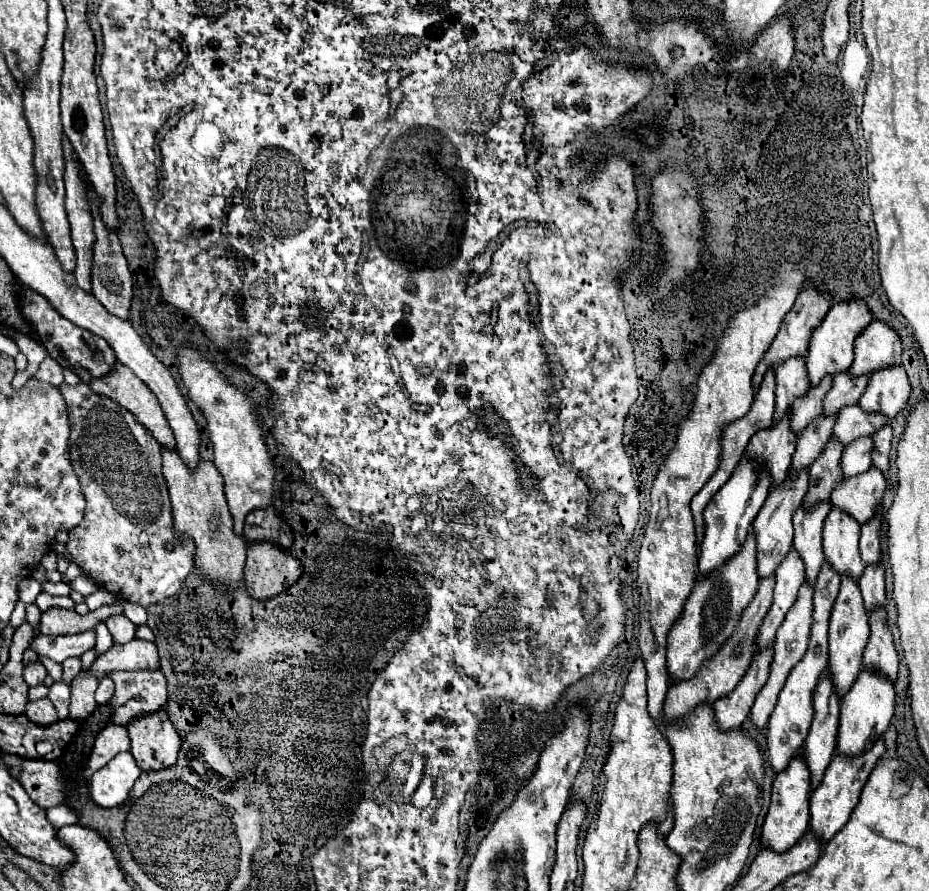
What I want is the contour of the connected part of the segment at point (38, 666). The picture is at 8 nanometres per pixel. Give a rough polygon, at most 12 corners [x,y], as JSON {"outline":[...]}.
{"outline":[[40,661],[24,667],[24,681],[42,685],[46,669]]}

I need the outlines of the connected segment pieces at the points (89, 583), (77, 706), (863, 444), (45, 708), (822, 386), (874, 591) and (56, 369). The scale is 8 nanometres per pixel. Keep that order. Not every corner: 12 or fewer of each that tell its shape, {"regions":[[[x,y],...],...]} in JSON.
{"regions":[[[85,574],[73,580],[71,588],[85,597],[99,589]],[[96,653],[80,657],[82,671],[72,681],[70,717],[84,719],[96,709]],[[872,437],[844,447],[844,477],[872,467]],[[50,699],[30,701],[26,717],[40,725],[58,721]],[[832,377],[792,403],[792,429],[796,435],[818,415]],[[866,565],[858,587],[868,611],[886,605],[884,565]],[[52,357],[40,363],[34,377],[60,387],[62,367]]]}

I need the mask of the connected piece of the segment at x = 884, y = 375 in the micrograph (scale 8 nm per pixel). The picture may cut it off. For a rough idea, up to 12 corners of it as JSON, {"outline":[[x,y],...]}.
{"outline":[[904,365],[870,375],[864,411],[894,419],[908,403]]}

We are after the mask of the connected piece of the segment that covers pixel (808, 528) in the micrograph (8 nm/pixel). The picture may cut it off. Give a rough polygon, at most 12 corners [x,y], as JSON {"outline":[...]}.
{"outline":[[832,503],[794,513],[794,549],[814,585],[824,563],[822,527]]}

